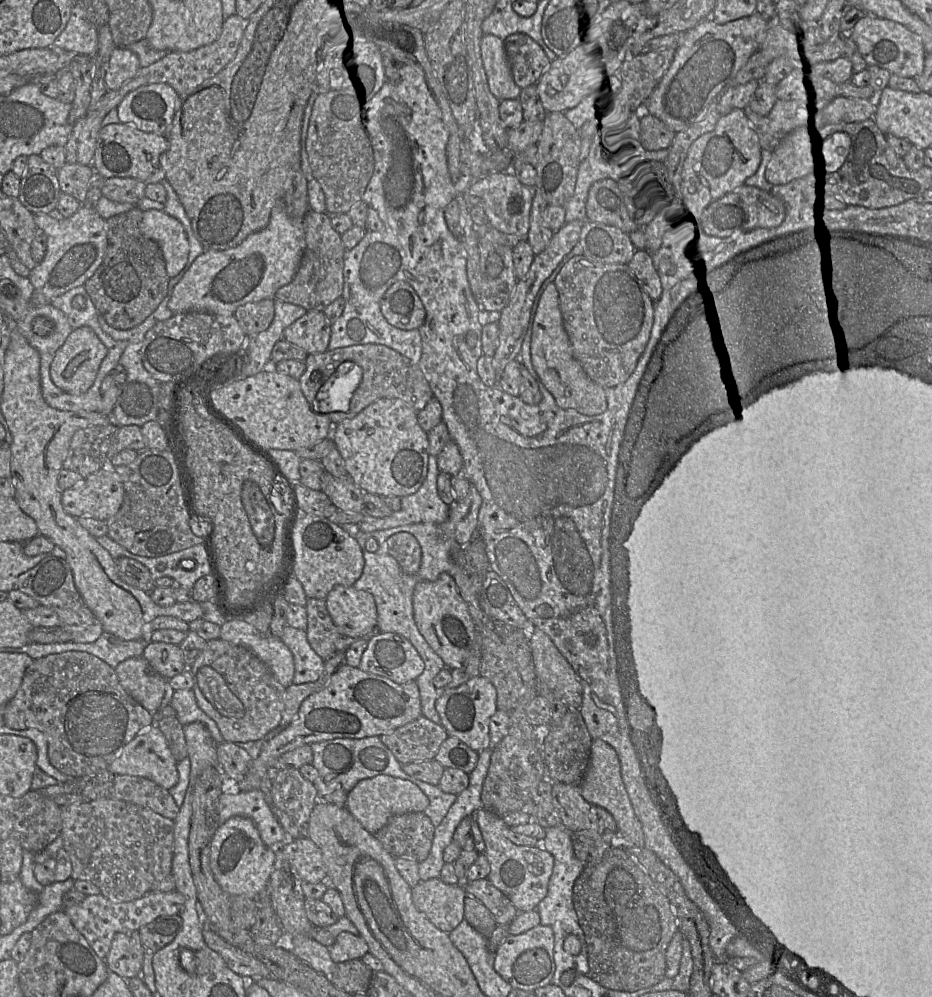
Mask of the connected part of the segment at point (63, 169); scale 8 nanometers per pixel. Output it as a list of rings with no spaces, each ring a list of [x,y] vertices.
[[[65,163],[58,169],[61,192],[76,198],[80,203],[87,200],[89,183],[94,174],[91,165]]]

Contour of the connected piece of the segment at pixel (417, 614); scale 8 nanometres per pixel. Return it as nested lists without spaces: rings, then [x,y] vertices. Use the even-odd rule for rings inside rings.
[[[441,573],[435,581],[419,581],[416,584],[413,592],[413,617],[419,632],[440,656],[446,668],[460,668],[468,658],[480,653],[479,633],[467,604],[448,573]]]

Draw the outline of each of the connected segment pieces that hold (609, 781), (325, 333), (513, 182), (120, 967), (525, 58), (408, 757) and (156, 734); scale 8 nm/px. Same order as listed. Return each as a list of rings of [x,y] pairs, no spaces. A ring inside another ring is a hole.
[[[593,739],[589,764],[579,786],[580,793],[587,802],[606,809],[613,816],[617,823],[617,841],[623,842],[624,846],[645,846],[642,824],[634,812],[625,788],[618,754],[605,741]]]
[[[307,311],[289,325],[283,339],[303,349],[308,355],[328,350],[331,323],[322,311]]]
[[[501,172],[476,180],[469,192],[481,198],[489,226],[504,234],[527,236],[534,188],[523,185],[512,172]]]
[[[138,931],[115,934],[105,963],[109,971],[123,979],[140,976],[143,965],[143,947]]]
[[[524,33],[509,35],[504,44],[515,83],[521,89],[536,84],[551,62],[542,47]]]
[[[421,715],[416,720],[380,736],[380,739],[395,758],[405,765],[434,759],[448,736],[441,724]]]
[[[156,724],[128,743],[107,770],[115,775],[144,777],[167,790],[179,780],[177,761]]]

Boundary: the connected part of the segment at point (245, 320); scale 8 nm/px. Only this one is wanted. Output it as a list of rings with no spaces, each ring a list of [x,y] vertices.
[[[264,299],[239,306],[234,316],[246,336],[256,335],[271,325],[275,308],[273,299]]]

